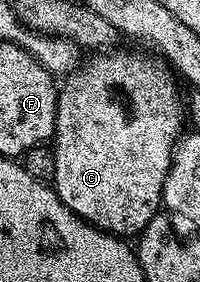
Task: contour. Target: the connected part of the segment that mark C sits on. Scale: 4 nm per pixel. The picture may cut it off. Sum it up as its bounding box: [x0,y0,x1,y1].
[54,48,182,236]

